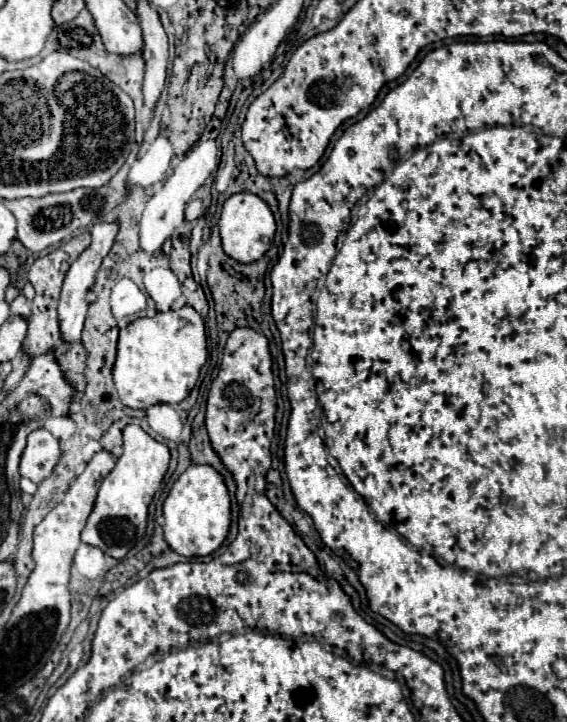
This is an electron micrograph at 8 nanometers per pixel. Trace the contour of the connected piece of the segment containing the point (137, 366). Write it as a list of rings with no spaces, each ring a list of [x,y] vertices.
[[[181,307],[177,311],[165,311],[151,317],[141,317],[129,323],[119,333],[117,361],[113,369],[115,389],[123,405],[131,409],[149,409],[157,403],[181,403],[197,383],[199,371],[207,361],[207,343],[205,343],[205,325],[201,315],[193,307]]]

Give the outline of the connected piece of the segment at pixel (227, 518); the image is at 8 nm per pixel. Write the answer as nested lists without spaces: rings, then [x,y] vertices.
[[[191,465],[187,471],[173,483],[165,503],[165,541],[169,547],[185,557],[205,557],[217,551],[231,525],[231,499],[223,475],[211,465]]]

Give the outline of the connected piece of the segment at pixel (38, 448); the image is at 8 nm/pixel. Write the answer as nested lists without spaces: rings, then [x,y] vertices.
[[[37,429],[35,433],[31,433],[31,437],[27,437],[27,447],[21,455],[19,473],[33,483],[41,483],[53,473],[59,457],[59,441],[47,429]]]

